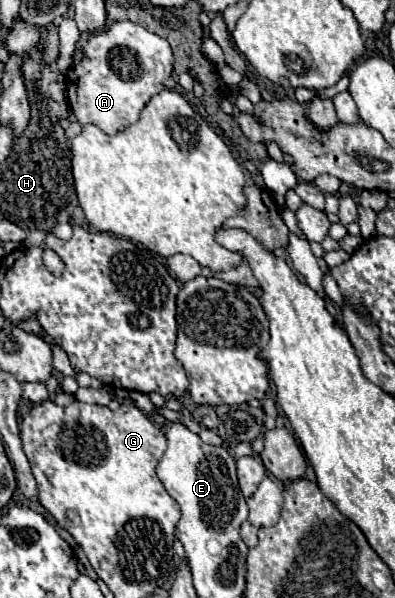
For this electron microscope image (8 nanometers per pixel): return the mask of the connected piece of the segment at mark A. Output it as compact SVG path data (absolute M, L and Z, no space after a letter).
M130 20L114 22L110 28L100 30L88 38L82 50L82 60L72 68L72 86L68 86L70 110L82 126L94 124L104 134L116 134L118 130L124 130L126 126L134 124L146 102L164 88L164 80L172 74L172 62L172 50L164 38L148 32L146 28Z

